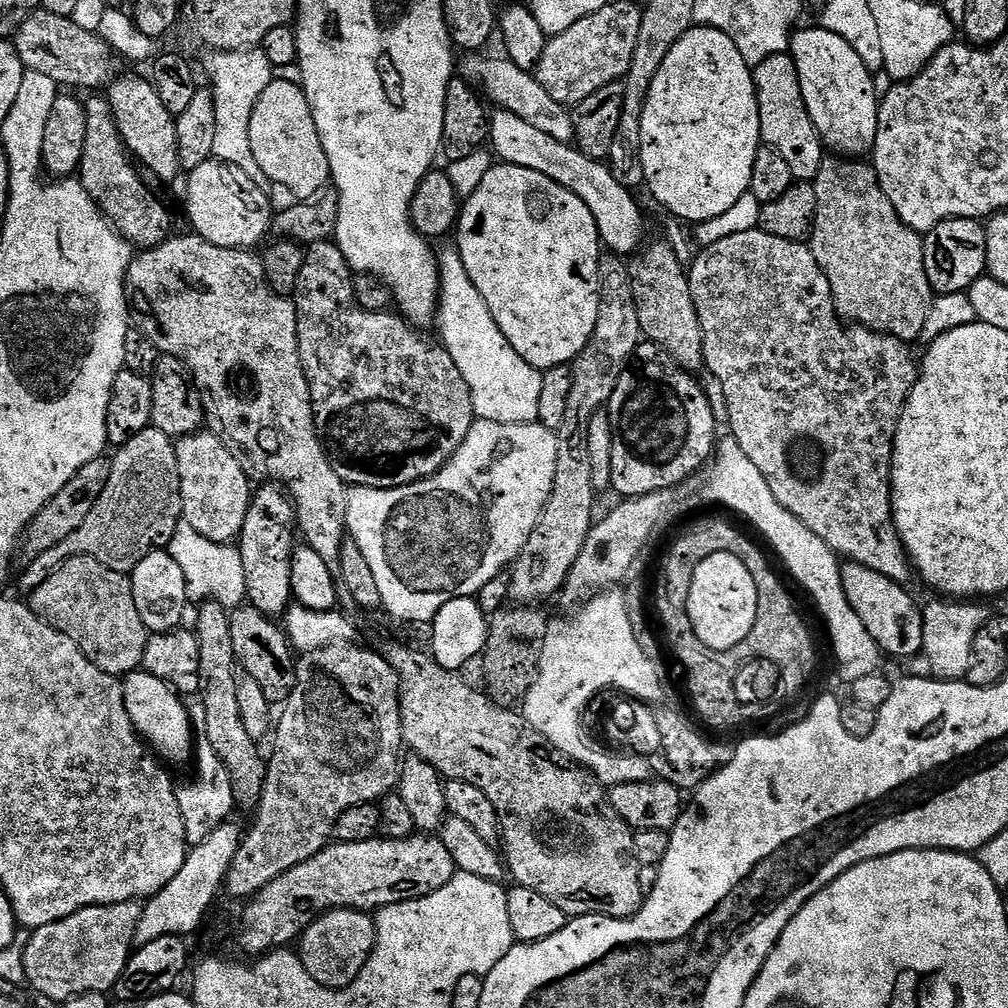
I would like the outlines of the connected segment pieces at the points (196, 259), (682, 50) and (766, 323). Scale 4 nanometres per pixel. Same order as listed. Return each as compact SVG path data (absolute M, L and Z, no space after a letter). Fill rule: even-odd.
M195 234L188 236L176 236L159 244L157 248L143 249L139 254L133 255L132 264L128 267L128 303L131 311L140 315L139 327L144 335L151 338L156 349L165 356L177 356L181 362L192 372L192 377L196 379L196 389L200 392L202 406L204 407L204 418L207 427L216 437L225 444L238 458L242 470L248 475L252 482L279 482L292 497L296 506L296 523L298 532L304 535L303 543L326 562L326 566L333 570L339 569L342 564L344 554L344 541L348 531L348 519L346 510L348 509L349 485L345 484L342 478L334 470L334 466L328 459L328 451L320 443L320 436L316 433L316 423L314 422L314 410L312 409L312 399L310 398L310 386L302 366L300 357L300 347L298 346L298 322L296 321L296 305L287 296L279 296L278 293L266 282L266 270L263 259L255 251L247 248L223 248L214 246L214 242L206 242L206 238ZM240 376L244 380L252 379L249 386L249 396L240 396Z
M694 26L685 36L678 38L678 42L666 54L666 62L662 62L662 70L654 74L654 82L650 86L650 94L646 98L646 110L642 110L642 170L644 171L644 184L652 191L652 196L668 212L673 212L680 220L692 220L693 225L701 224L704 220L718 218L718 214L726 214L738 198L742 198L752 187L754 174L754 158L762 147L760 139L760 115L758 114L758 98L756 87L752 81L753 69L738 54L738 46L713 28Z
M759 227L754 230L746 230L746 234L730 234L730 238L722 238L722 242L714 242L708 248L700 248L697 253L696 261L690 264L690 267L687 269L688 281L690 282L690 298L694 298L694 310L698 310L698 322L702 322L704 362L707 371L712 371L713 378L720 380L720 392L724 395L725 406L728 407L728 424L732 427L732 432L730 432L731 439L736 440L738 446L742 446L742 451L746 454L746 458L750 458L750 462L754 462L754 466L758 466L758 470L762 470L762 474L766 478L766 482L770 486L776 501L786 510L790 510L790 514L794 514L794 518L798 518L811 532L818 534L818 538L822 538L822 542L826 542L826 546L830 546L837 557L853 564L870 566L870 570L875 570L878 574L886 574L886 578L890 578L899 584L907 585L909 583L908 579L913 579L914 569L911 560L908 558L908 551L904 549L900 535L896 532L896 523L892 517L892 443L896 441L900 411L904 408L904 403L908 401L908 396L912 393L912 387L916 384L918 375L918 360L917 357L916 360L912 357L912 352L908 349L911 347L905 341L893 336L886 336L882 332L875 332L869 328L849 326L845 321L841 320L840 315L836 313L836 307L832 301L830 282L826 278L824 271L818 266L812 249L807 243L776 238L772 234L764 233Z

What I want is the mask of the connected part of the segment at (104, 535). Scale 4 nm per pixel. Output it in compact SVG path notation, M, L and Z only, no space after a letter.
M149 426L146 430L142 430L142 434L134 434L130 442L119 445L115 452L116 456L111 457L110 482L106 482L106 490L102 490L102 498L98 498L98 506L90 510L86 522L82 522L82 526L78 526L78 530L74 530L70 538L46 550L46 554L38 554L38 558L27 561L28 569L20 580L20 588L24 594L30 594L35 588L42 586L42 582L46 582L46 578L50 578L54 570L58 570L67 560L75 556L89 556L102 562L102 566L110 566L110 570L130 574L138 566L138 562L142 562L142 558L146 558L151 552L167 549L168 543L174 538L174 530L182 523L184 514L182 482L178 474L178 458L173 437Z

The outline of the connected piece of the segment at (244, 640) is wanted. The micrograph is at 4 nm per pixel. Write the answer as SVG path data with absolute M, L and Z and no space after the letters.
M241 606L231 613L230 638L234 642L237 665L254 682L258 682L262 694L266 694L269 704L280 706L287 701L288 695L296 685L296 662L294 649L281 625L275 619L262 614L251 606Z

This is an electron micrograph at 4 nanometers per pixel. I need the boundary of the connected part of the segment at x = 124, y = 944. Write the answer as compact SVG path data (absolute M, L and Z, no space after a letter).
M131 900L83 908L70 914L70 918L62 918L58 922L50 922L50 926L35 929L29 935L28 945L24 951L24 965L26 966L24 978L27 987L33 993L34 991L41 992L48 1000L61 1000L61 1002L73 1000L78 994L111 993L116 987L122 970L126 970L128 959L133 954L138 918L142 918L141 901Z

